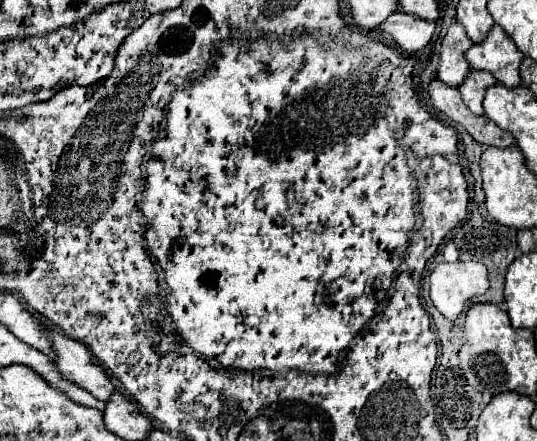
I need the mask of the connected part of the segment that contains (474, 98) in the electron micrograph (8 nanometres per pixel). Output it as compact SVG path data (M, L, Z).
M471 71L467 75L467 79L459 85L459 91L461 91L461 97L465 101L465 105L475 113L475 115L481 115L483 113L483 95L485 95L485 89L489 85L497 83L497 79L493 79L491 73L487 71Z

